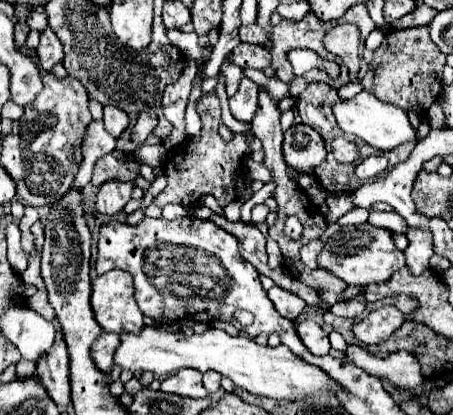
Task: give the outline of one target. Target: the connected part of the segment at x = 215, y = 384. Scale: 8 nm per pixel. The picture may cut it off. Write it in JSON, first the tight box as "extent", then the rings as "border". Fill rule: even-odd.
{"extent":[203,371,221,393],"border":[[[207,371],[203,373],[203,387],[209,391],[209,393],[215,393],[219,387],[221,387],[221,375],[217,371]]]}

